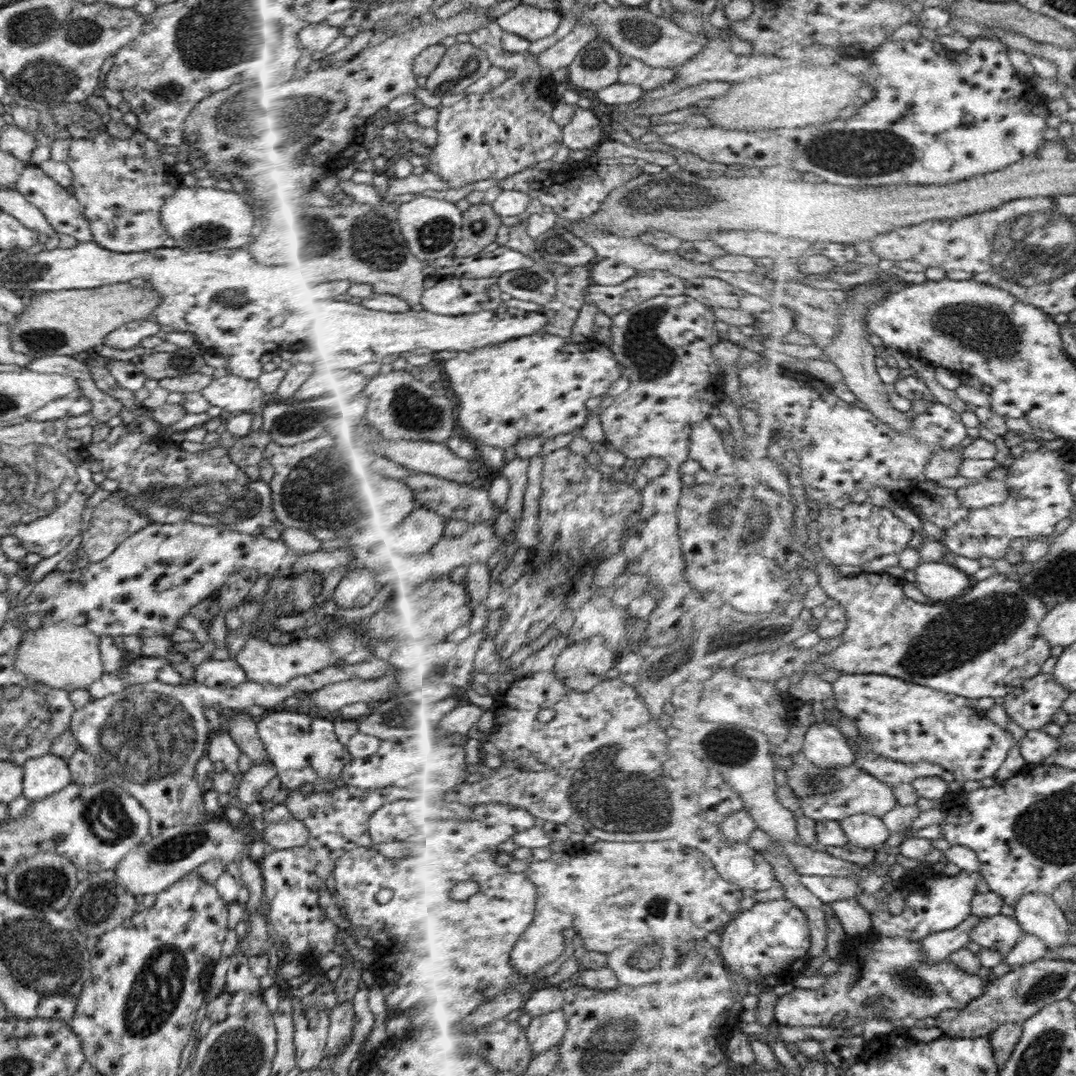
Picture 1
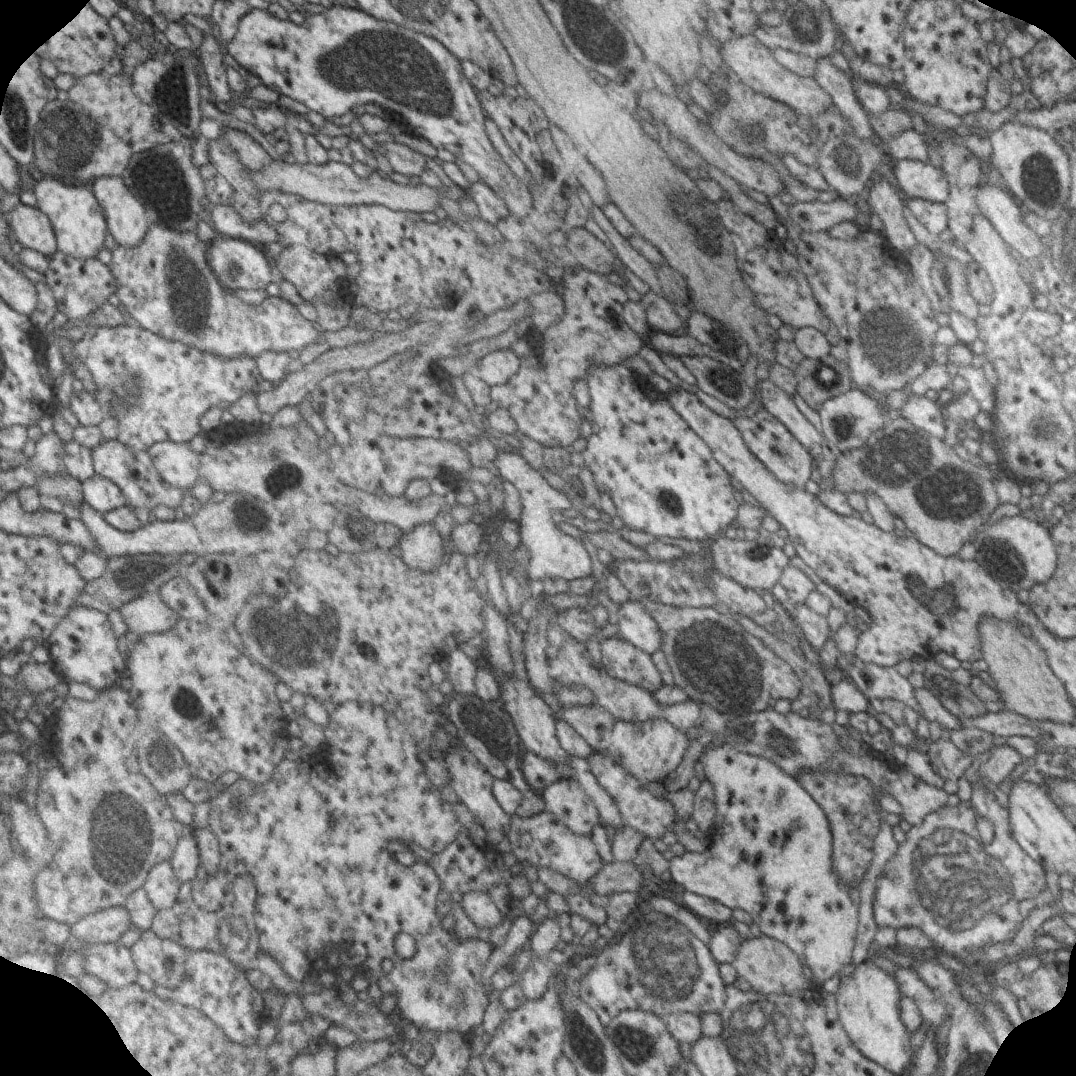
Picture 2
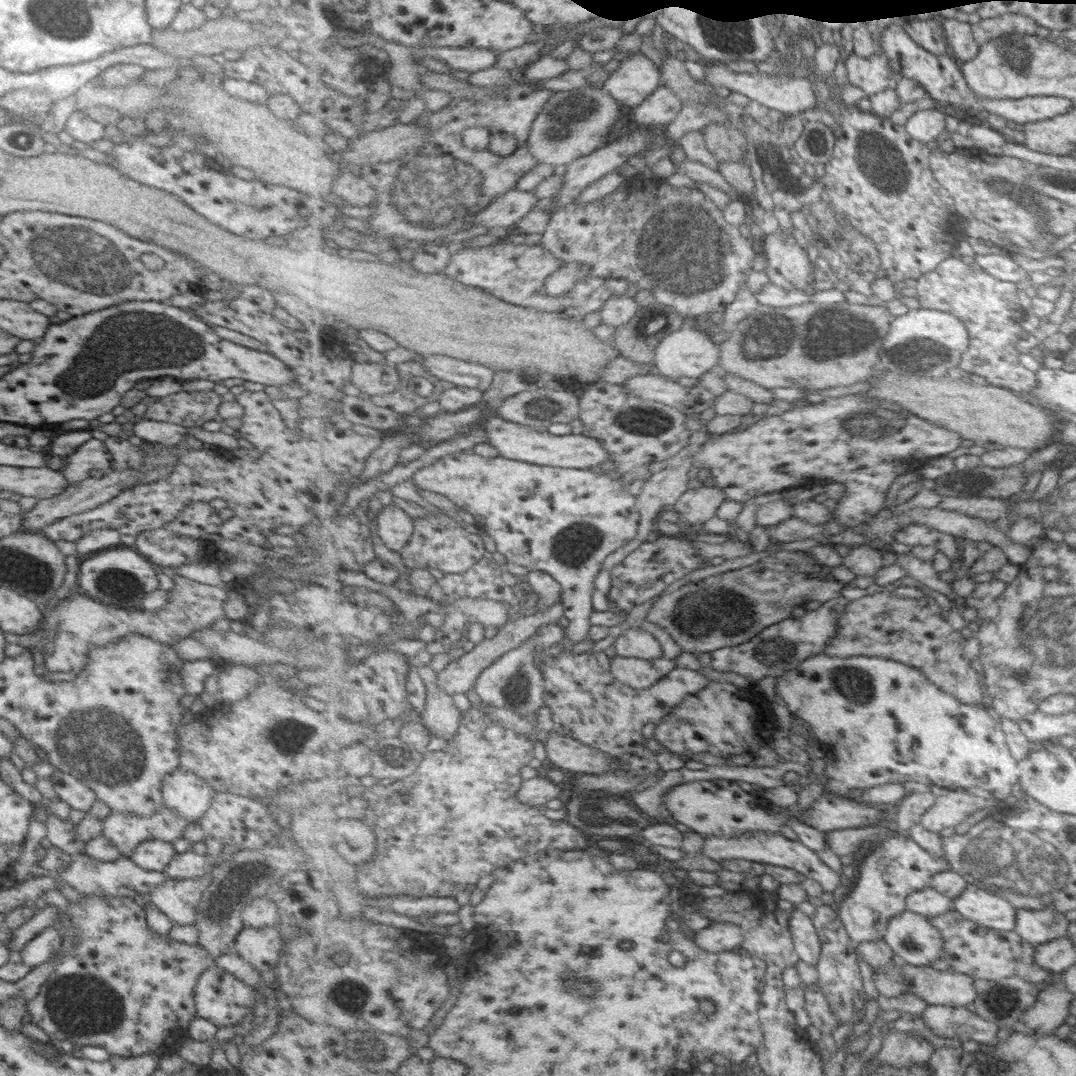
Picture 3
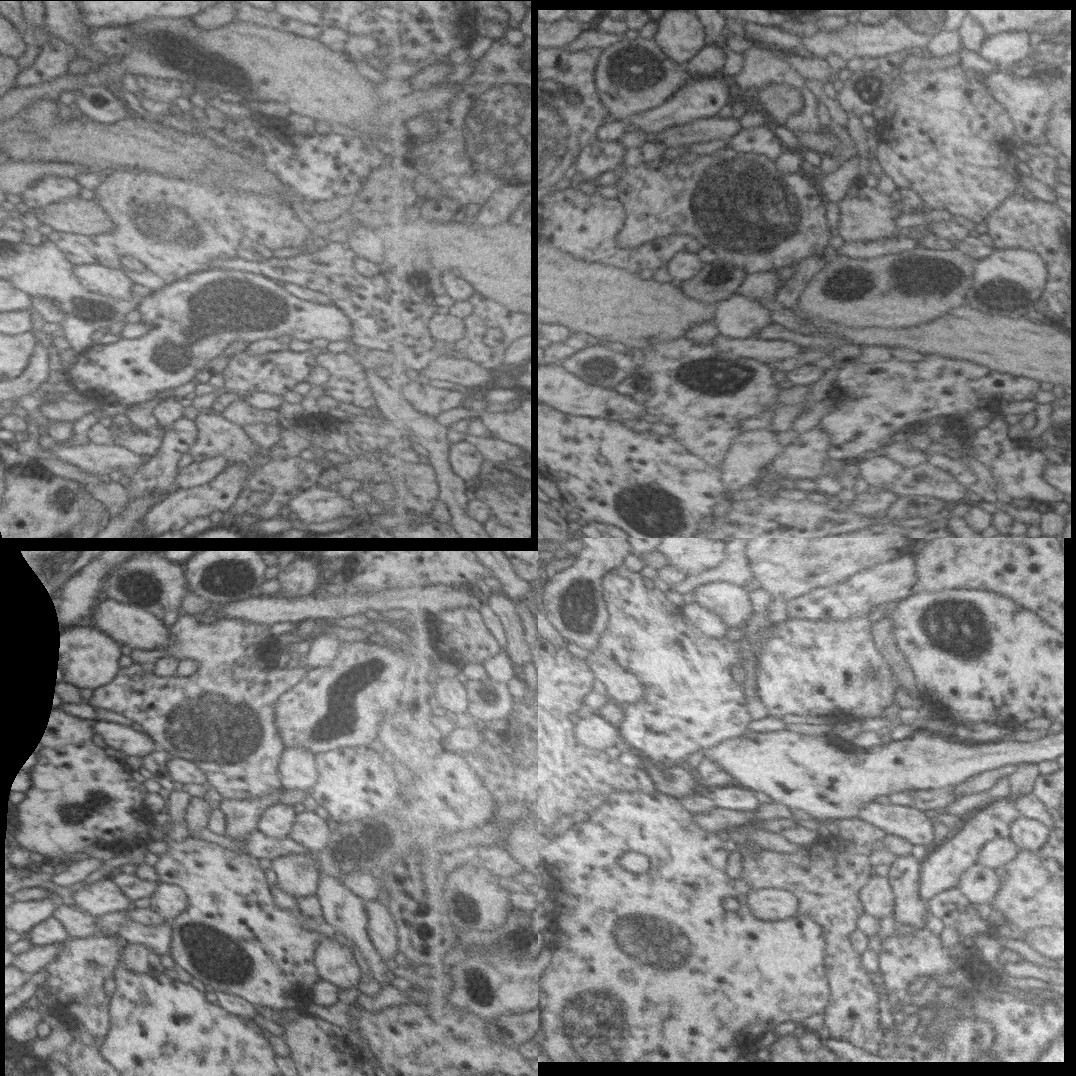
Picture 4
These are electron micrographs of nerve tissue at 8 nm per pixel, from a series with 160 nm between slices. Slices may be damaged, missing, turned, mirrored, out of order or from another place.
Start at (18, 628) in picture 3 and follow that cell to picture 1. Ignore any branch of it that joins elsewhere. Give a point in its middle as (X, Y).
(1066, 625)

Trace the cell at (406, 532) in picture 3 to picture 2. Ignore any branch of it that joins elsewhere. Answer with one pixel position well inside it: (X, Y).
(498, 369)

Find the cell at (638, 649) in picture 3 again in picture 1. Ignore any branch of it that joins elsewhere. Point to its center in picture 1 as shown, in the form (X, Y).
(417, 532)

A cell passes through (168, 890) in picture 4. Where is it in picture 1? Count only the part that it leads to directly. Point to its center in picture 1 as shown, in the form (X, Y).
(937, 903)

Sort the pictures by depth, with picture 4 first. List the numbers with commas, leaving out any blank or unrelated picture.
4, 3, 2, 1

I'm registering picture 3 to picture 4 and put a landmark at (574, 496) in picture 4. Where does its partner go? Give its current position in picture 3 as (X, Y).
(513, 546)

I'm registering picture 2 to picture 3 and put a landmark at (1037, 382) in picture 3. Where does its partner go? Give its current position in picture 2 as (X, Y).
(1075, 657)

